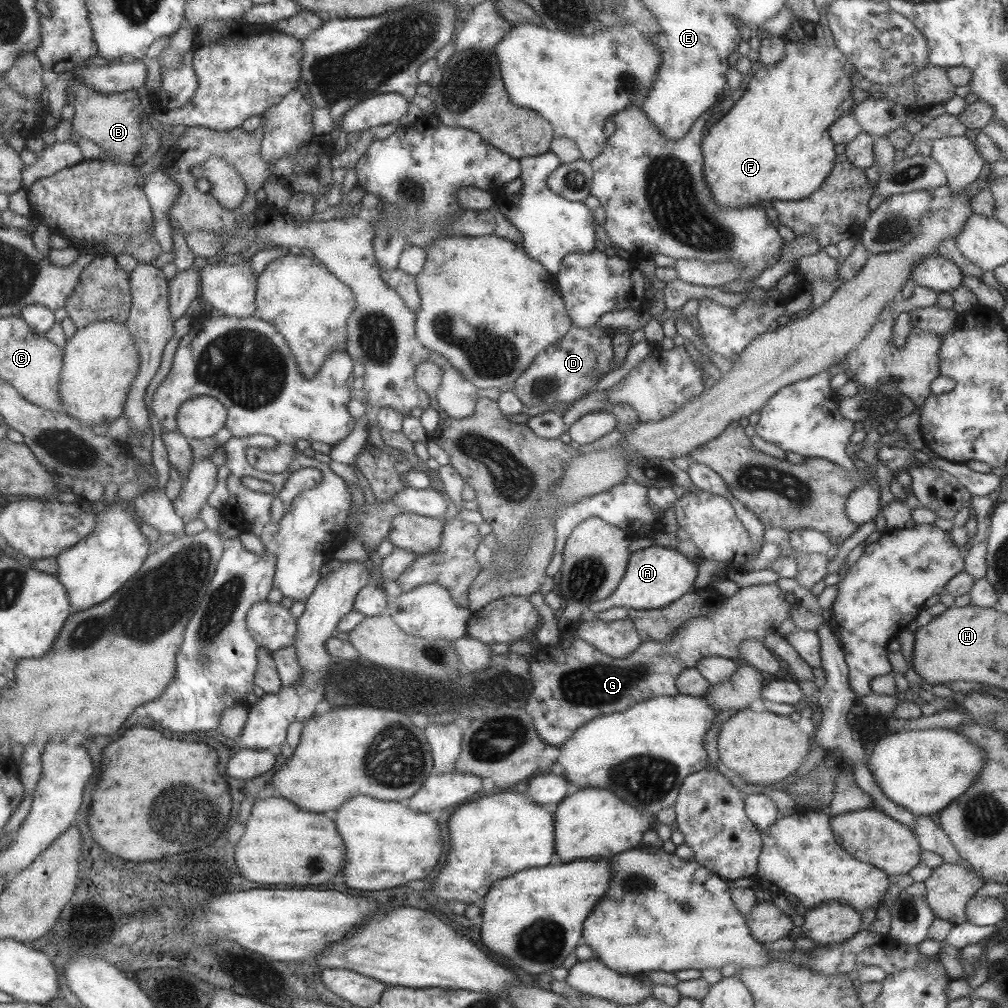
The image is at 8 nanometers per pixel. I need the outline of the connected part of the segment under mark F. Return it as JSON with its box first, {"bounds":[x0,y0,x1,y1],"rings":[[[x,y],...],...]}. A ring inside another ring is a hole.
{"bounds":[700,19,855,208],"rings":[[[795,19],[782,35],[785,42],[785,55],[771,66],[755,65],[753,70],[746,76],[747,87],[741,97],[734,102],[732,108],[727,111],[717,123],[713,124],[707,130],[707,136],[702,139],[700,150],[703,156],[703,173],[706,186],[713,192],[713,201],[721,207],[741,208],[751,205],[760,204],[762,200],[777,199],[782,201],[794,201],[808,198],[815,190],[827,179],[829,172],[834,168],[833,164],[836,159],[834,152],[834,143],[830,140],[828,130],[838,117],[851,113],[855,102],[851,97],[851,72],[854,71],[853,65],[843,56],[843,53],[835,46],[831,32],[828,27],[823,27],[818,23],[812,23],[805,19]]]}

